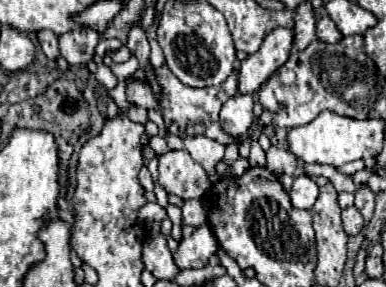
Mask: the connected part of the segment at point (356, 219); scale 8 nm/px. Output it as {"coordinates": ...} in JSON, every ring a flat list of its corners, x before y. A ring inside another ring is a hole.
{"coordinates":[[349,206,349,208,343,210,343,228,349,236,359,234,363,224,365,224,365,220,363,220,363,216,359,214,359,210,355,206]]}

